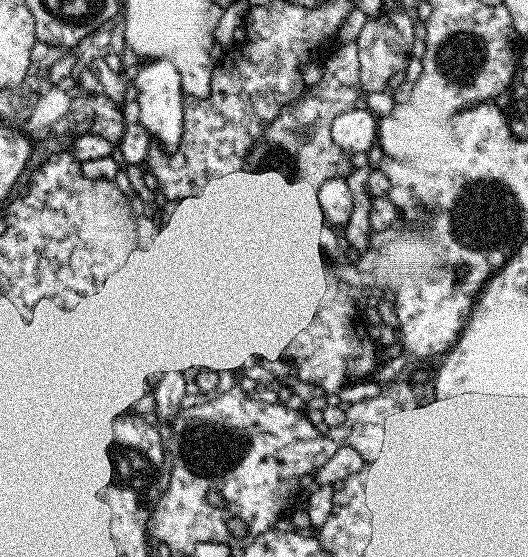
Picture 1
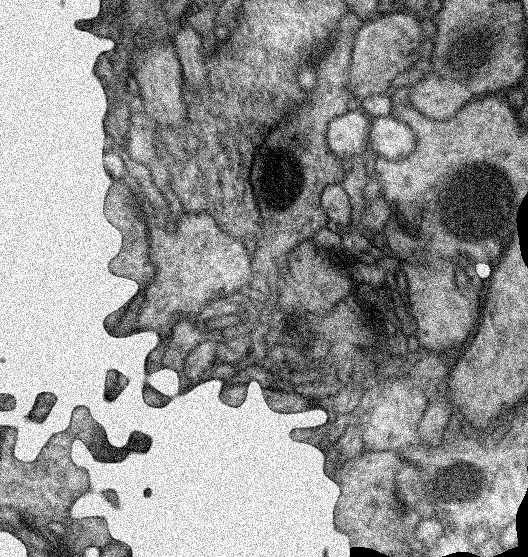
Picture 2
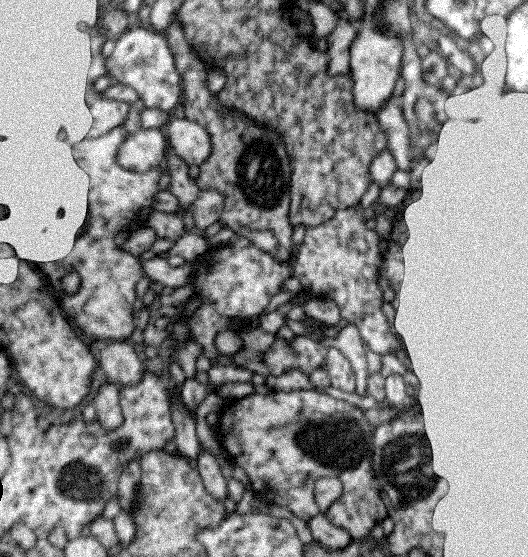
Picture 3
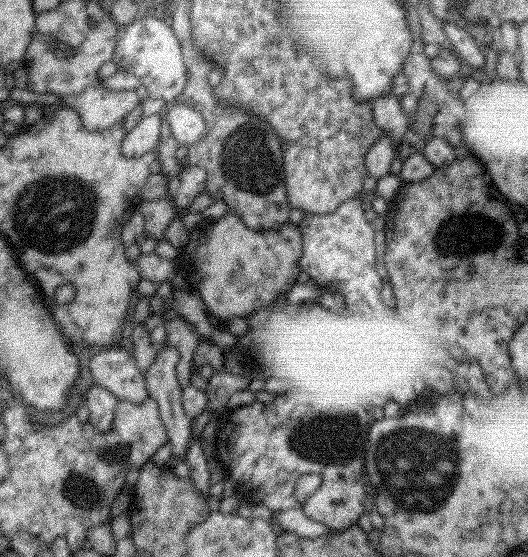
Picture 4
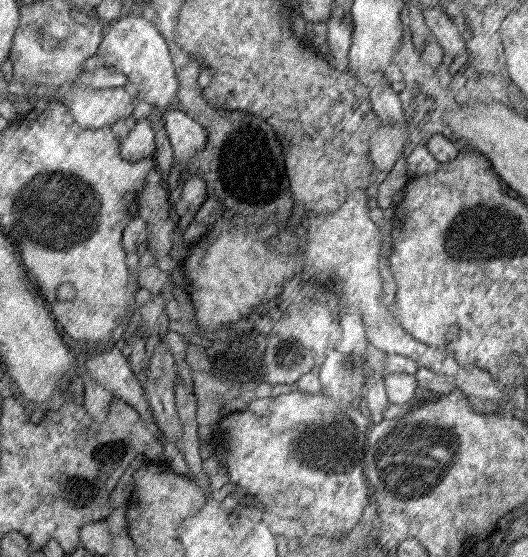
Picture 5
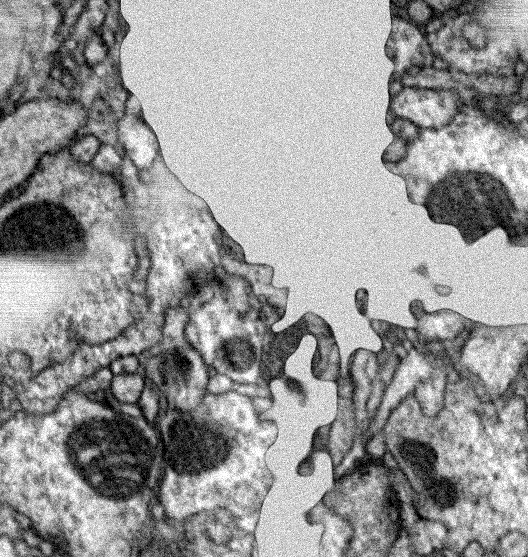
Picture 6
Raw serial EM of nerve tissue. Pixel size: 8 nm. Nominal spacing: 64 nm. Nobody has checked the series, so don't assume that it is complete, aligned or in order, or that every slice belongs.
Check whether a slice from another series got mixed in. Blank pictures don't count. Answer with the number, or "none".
none

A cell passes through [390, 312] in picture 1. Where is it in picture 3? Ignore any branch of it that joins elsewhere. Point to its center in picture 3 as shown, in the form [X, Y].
[140, 320]

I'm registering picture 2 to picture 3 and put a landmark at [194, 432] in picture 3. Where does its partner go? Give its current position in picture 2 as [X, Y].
[345, 432]

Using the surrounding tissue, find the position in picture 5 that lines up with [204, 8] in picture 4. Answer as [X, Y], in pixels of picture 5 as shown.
[194, 8]

